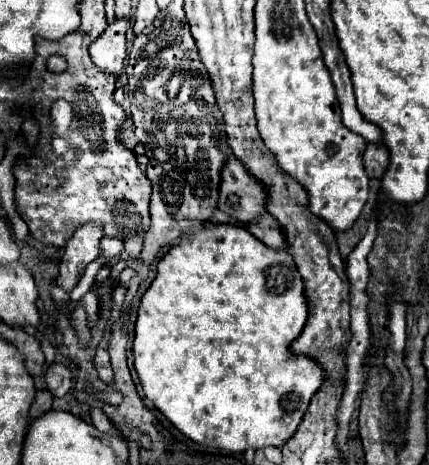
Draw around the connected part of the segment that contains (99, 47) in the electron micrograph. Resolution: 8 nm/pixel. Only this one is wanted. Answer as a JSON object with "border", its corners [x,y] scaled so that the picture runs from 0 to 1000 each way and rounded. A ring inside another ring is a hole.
{"border":[[[268,39],[268,47],[249,52],[240,73],[207,99],[207,120],[231,146],[263,159],[277,159],[287,151],[296,125],[296,90],[291,90],[296,60],[301,60],[296,39]]]}

